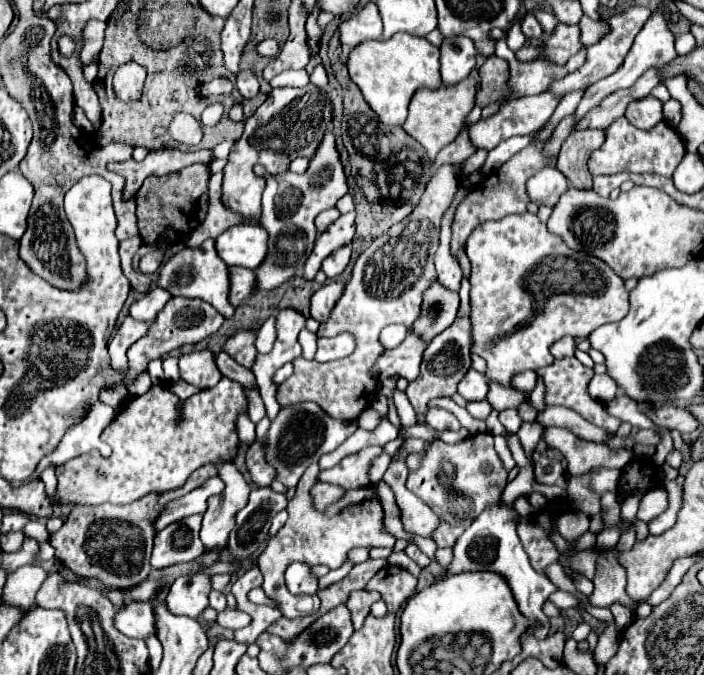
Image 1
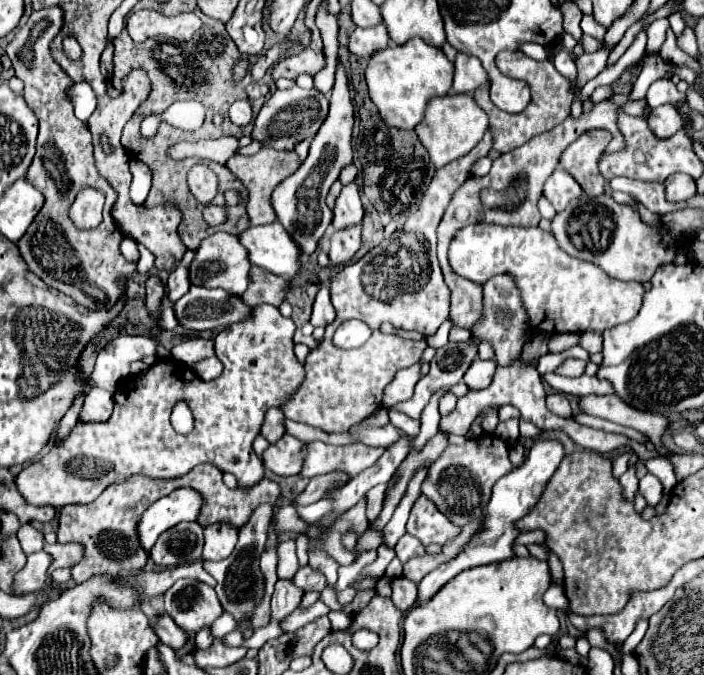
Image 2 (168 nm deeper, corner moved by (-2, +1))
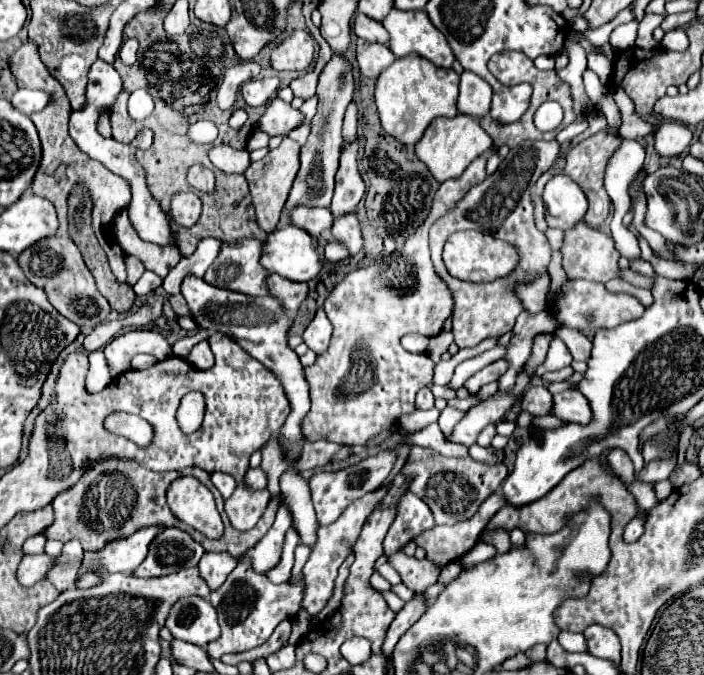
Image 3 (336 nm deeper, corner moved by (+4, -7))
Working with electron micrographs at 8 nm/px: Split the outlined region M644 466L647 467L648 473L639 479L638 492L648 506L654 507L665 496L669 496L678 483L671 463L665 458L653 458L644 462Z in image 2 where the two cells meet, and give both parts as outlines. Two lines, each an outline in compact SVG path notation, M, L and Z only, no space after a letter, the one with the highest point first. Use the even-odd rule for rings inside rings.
M657 457L644 462L644 466L647 467L648 473L654 474L661 481L664 495L669 496L673 487L678 484L671 463L665 458Z
M647 473L638 482L638 492L641 493L648 506L657 506L659 501L664 499L663 486L654 474Z

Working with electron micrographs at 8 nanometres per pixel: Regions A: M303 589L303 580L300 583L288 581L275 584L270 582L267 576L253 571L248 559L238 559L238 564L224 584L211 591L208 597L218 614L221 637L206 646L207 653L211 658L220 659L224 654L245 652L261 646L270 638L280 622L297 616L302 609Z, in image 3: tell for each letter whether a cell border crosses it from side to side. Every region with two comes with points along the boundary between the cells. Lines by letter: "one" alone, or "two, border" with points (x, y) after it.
A: one

